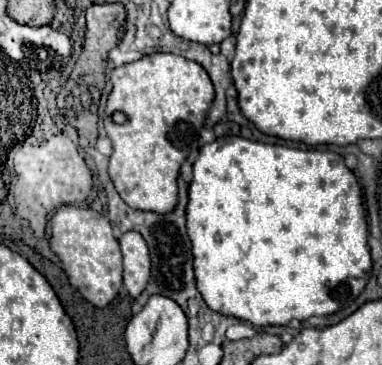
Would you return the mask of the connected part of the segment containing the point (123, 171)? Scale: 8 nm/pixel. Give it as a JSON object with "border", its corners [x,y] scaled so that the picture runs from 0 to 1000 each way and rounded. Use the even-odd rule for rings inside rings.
{"border":[[[398,145],[377,151],[372,162],[304,184],[293,195],[293,255],[277,282],[277,321],[272,348],[283,375],[293,381],[298,419],[288,430],[283,474],[304,507],[314,540],[346,567],[366,578],[403,578],[403,584],[445,584],[466,556],[466,474],[471,452],[492,430],[492,408],[471,397],[492,397],[508,375],[508,353],[529,353],[545,299],[560,277],[560,238],[534,195],[513,167],[482,162],[455,145]],[[319,304],[335,315],[325,342],[304,342],[293,332],[293,310]]]}

